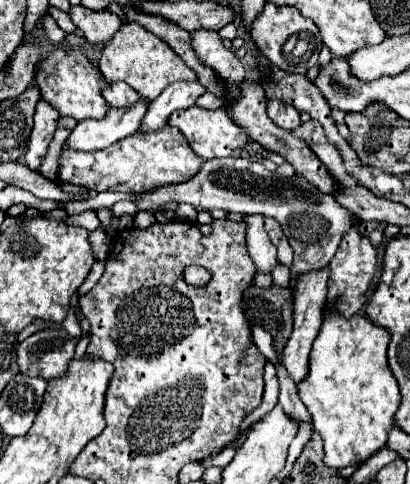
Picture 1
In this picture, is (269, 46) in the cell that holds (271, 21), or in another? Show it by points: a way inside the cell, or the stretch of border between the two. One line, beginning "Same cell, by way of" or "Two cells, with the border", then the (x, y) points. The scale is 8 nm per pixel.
Same cell, by way of (267, 33)

